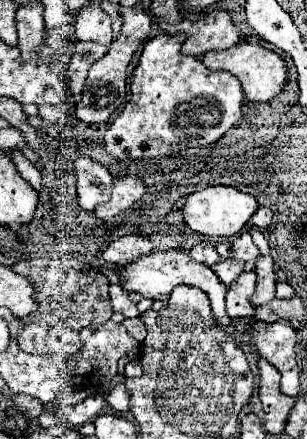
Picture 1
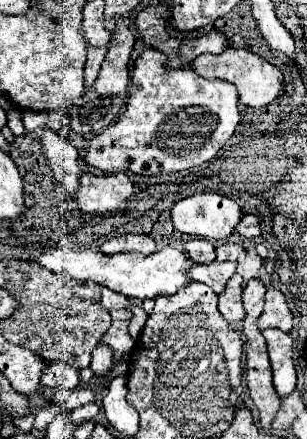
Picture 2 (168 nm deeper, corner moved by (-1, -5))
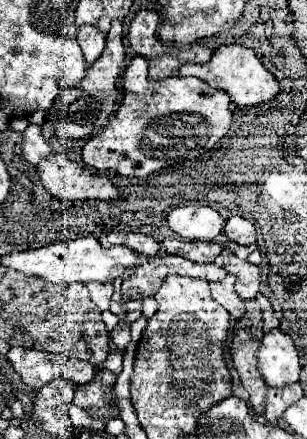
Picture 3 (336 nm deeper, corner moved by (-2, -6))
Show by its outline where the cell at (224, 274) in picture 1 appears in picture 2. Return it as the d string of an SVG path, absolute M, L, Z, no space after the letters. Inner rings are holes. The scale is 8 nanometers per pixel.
M213 261L209 265L195 265L191 269L189 277L193 281L209 285L215 293L221 293L233 273L235 273L235 265L231 265L231 261L223 261L223 263L221 261Z

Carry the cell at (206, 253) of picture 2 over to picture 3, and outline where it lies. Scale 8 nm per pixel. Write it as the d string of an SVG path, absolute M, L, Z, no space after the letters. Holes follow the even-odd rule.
M166 238L162 244L166 252L184 256L198 264L214 262L214 258L222 252L222 246L214 242L188 242L188 240L178 240L178 238Z

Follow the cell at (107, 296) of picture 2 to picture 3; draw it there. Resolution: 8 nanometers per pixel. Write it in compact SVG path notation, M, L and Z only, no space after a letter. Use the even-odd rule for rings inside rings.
M88 282L86 286L90 290L92 302L100 310L108 310L110 308L110 300L112 300L112 292L114 292L114 286L112 284L98 284L98 282Z

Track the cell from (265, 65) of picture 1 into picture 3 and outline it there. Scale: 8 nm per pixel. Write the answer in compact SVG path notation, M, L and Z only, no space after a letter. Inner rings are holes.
M232 44L232 46L220 46L218 50L214 50L212 58L204 64L184 64L178 70L180 76L196 76L204 82L208 82L212 88L220 88L226 90L230 100L236 106L254 106L260 102L268 102L270 98L274 98L280 92L280 84L274 78L274 74L270 74L262 62L256 58L256 54L244 46Z

